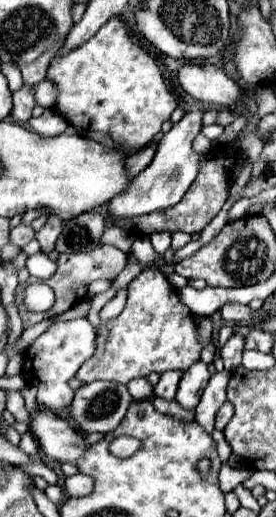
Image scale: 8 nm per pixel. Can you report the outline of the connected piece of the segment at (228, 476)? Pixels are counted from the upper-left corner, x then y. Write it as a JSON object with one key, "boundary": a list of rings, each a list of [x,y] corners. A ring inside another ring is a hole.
{"boundary":[[[223,463],[221,473],[219,473],[219,485],[225,493],[229,493],[229,489],[233,489],[235,485],[247,481],[251,477],[251,469],[249,467],[239,467],[239,469],[231,469],[229,463]]]}

